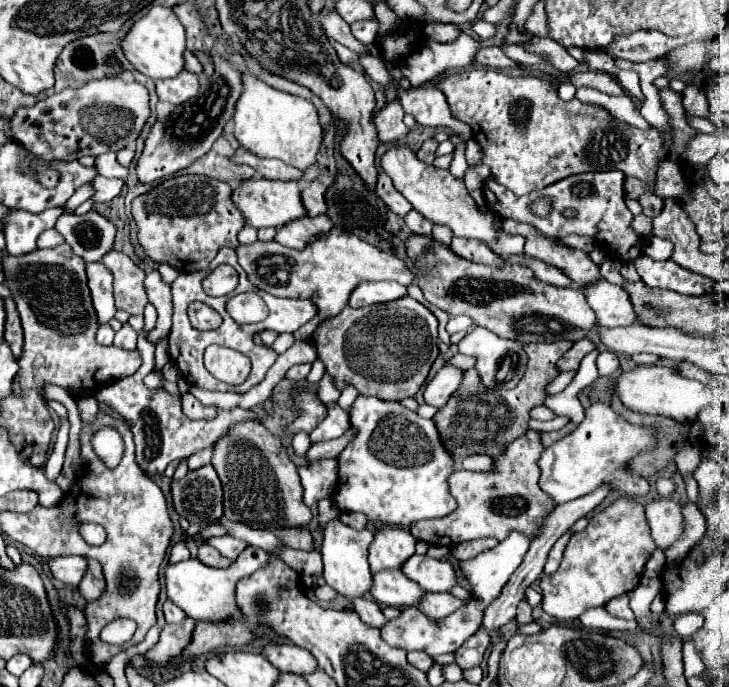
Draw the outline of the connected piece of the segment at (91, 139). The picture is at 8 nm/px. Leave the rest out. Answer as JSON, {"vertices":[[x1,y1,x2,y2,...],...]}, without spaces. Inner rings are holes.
{"vertices":[[103,77,103,79,95,79,85,83,83,87,67,87,61,93,55,93,47,99,37,101,33,107,19,107,15,111,15,115,11,117,11,133,13,133,13,141,21,145,23,151,27,151,29,155,25,155,25,161,19,163,17,171,21,175,35,175,37,181,45,187,45,189,53,189,59,181,59,171,53,167,55,161,75,161,81,159,83,155,101,155,105,151,119,151,127,145,131,145,137,135,141,133,145,121,149,117,149,93,147,89,137,83,137,81,123,81,119,77]]}

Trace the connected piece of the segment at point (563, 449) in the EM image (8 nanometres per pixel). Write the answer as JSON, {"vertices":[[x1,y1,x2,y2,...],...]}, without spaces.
{"vertices":[[595,403,589,409,585,409,585,419,573,433,565,435,551,447,543,449,539,457,539,469,541,469,539,487,555,501,555,505,563,505,567,501,591,493,603,481,609,483,611,489,619,489,625,495,641,497,649,491,649,483,643,477,633,475,627,469,627,463,637,453,649,449,653,443,655,439,651,429,631,425,623,417,619,417,609,405]]}

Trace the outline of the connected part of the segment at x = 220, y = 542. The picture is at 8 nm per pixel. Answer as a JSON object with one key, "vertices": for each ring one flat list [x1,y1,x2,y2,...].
{"vertices":[[225,535,225,537,211,537,209,545,213,545,215,549,219,549,219,553,223,553,223,557,231,559,231,563,239,557,239,553,247,547,245,541,239,541,237,537]]}

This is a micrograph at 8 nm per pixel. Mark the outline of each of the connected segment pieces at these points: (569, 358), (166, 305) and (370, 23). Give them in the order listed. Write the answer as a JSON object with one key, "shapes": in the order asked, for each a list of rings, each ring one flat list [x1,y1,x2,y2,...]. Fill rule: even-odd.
{"shapes":[[[581,339,577,343,573,343,573,347,559,359,559,371,565,373,565,371,577,371,579,369,579,363,581,359,593,351,595,345,589,341,589,339]],[[147,271,145,291,147,291,149,303,153,303,159,313,159,323,151,333,153,345,157,345,161,339,169,335,169,329,171,329,171,287,161,281,161,275,157,271]],[[373,17,373,19,365,19,365,21,355,21,351,25,351,31,359,41,375,43,375,37,379,33,379,19]]]}

